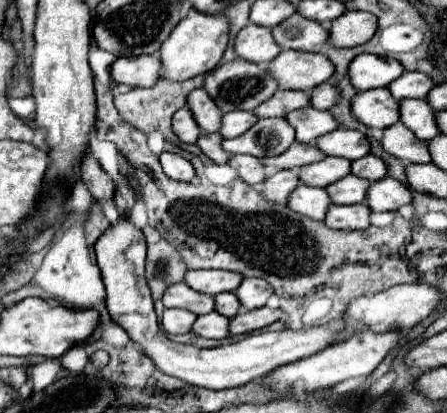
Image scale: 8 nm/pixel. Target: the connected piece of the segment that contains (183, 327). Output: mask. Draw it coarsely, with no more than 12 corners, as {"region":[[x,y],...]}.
{"region":[[164,309],[166,333],[188,333],[196,315],[186,309]]}

